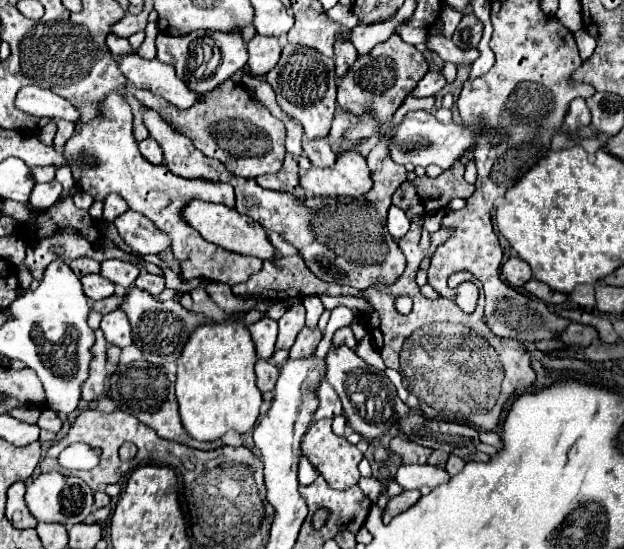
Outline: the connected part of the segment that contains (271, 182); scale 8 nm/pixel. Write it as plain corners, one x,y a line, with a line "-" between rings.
286,154
284,158
284,166
280,170
280,174
274,176
258,176
256,182
262,188
268,190
278,190
278,192
292,192
296,198
306,198
306,192
300,186
300,178
298,178
298,162

